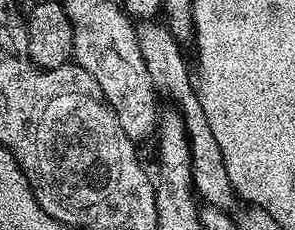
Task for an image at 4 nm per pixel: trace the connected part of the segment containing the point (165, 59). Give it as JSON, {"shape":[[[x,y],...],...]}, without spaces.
{"shape":[[[144,21],[136,27],[138,49],[146,61],[146,73],[150,73],[150,81],[155,84],[157,92],[169,95],[181,115],[188,130],[188,140],[192,146],[192,185],[195,194],[209,207],[220,211],[231,208],[234,192],[230,185],[230,177],[226,173],[226,165],[222,157],[222,149],[218,149],[218,141],[214,141],[214,133],[210,133],[210,121],[206,121],[206,113],[200,100],[196,98],[193,76],[188,75],[188,63],[184,60],[181,44],[160,21]]]}

